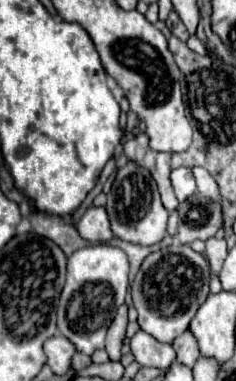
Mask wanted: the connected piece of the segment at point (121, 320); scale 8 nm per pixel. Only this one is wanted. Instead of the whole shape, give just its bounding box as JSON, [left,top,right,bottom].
[106,305,128,361]

